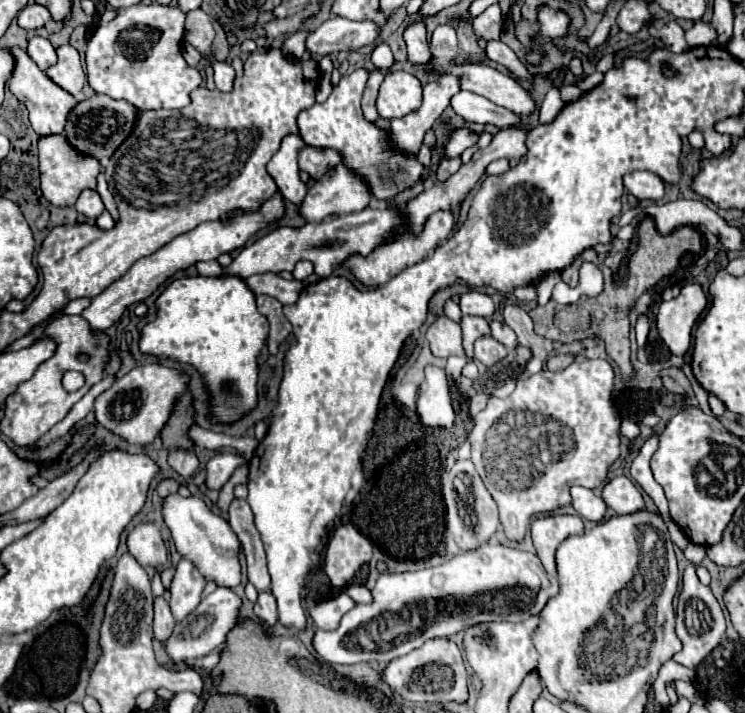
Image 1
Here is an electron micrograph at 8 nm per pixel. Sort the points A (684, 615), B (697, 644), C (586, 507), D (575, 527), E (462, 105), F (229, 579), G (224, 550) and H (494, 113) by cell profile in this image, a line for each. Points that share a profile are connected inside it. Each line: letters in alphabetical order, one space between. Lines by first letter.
A B
C
D
E H
F G

